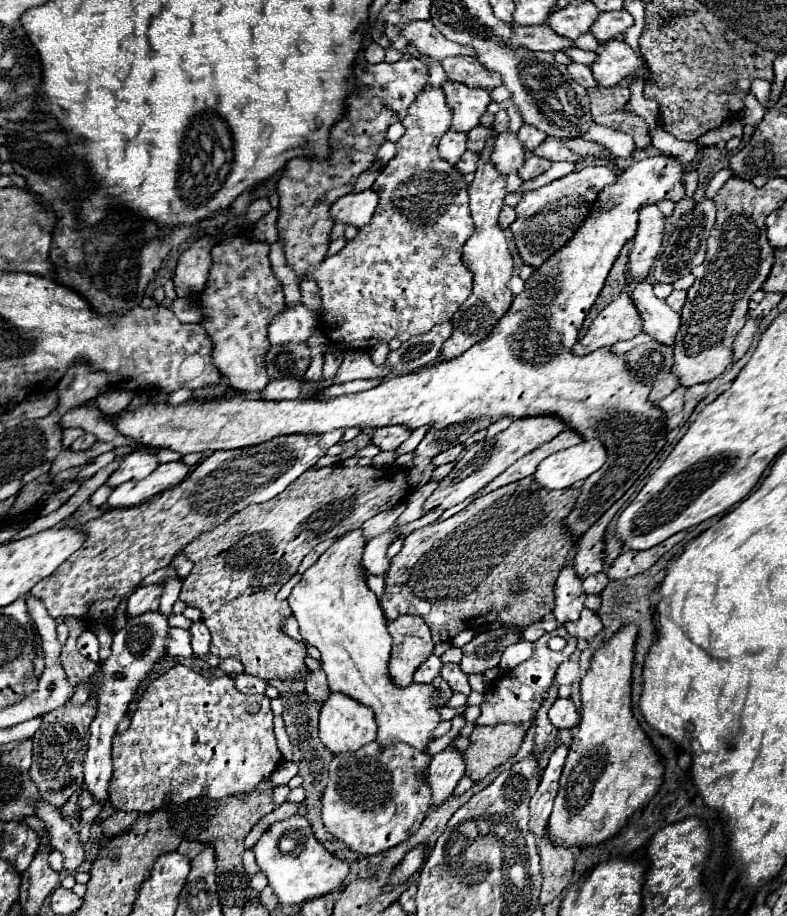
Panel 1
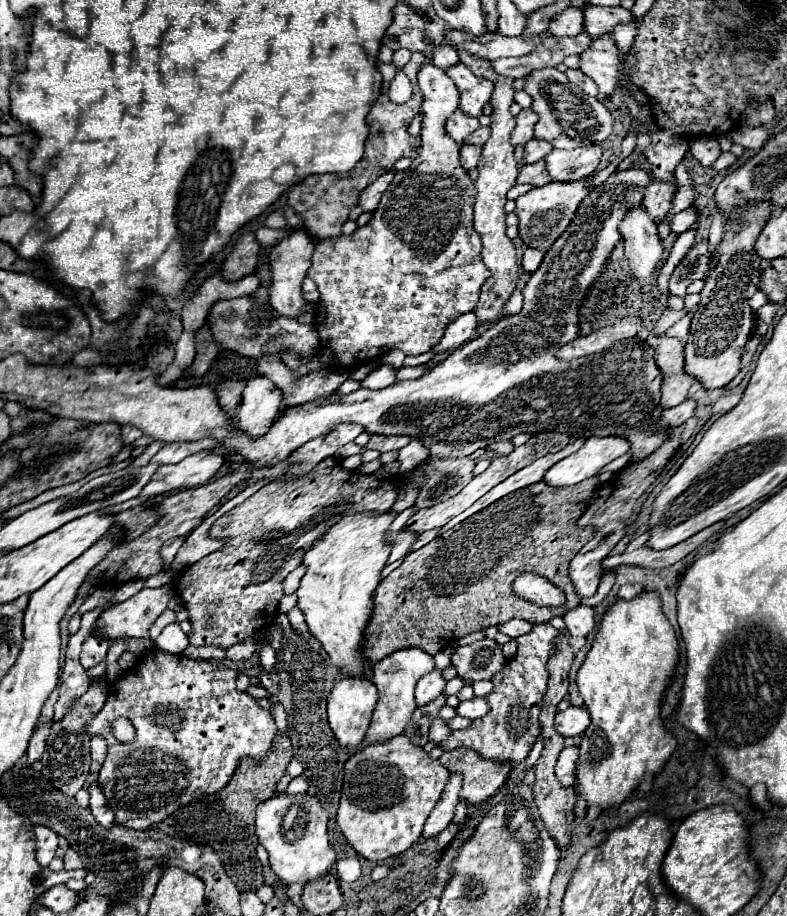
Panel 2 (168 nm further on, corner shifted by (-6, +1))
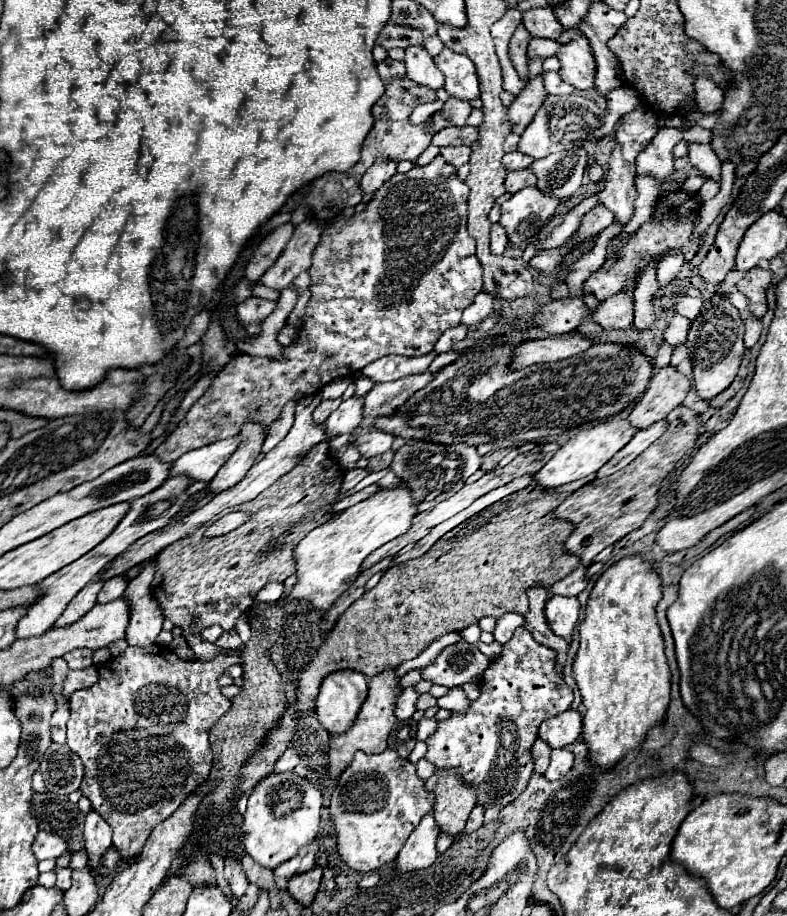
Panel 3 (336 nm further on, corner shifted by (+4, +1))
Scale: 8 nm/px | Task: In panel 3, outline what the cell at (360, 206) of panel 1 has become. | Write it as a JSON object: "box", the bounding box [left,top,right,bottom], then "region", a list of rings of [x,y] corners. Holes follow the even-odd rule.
{"box":[360,158,396,192],"region":[[[378,158],[376,164],[364,174],[360,186],[364,192],[376,192],[390,176],[396,174],[396,162],[394,160],[386,160],[386,158]]]}

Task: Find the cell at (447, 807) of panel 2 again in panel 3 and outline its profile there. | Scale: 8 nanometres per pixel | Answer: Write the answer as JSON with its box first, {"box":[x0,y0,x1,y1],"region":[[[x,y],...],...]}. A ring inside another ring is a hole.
{"box":[396,812,438,874],"region":[[[432,812],[418,824],[418,828],[410,834],[406,844],[402,846],[398,858],[396,858],[396,874],[424,870],[434,864],[438,852],[436,852],[436,838],[438,838],[438,826],[432,818]]]}

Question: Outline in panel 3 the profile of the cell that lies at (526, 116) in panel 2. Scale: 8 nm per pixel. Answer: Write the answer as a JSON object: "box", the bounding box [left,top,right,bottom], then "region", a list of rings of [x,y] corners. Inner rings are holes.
{"box":[508,76,546,134],"region":[[[542,76],[528,80],[524,84],[522,92],[518,94],[518,98],[514,98],[514,102],[508,108],[508,116],[512,122],[514,134],[522,134],[526,130],[526,126],[532,122],[532,118],[536,116],[538,108],[544,104],[544,100],[546,100],[546,90],[542,84]]]}

